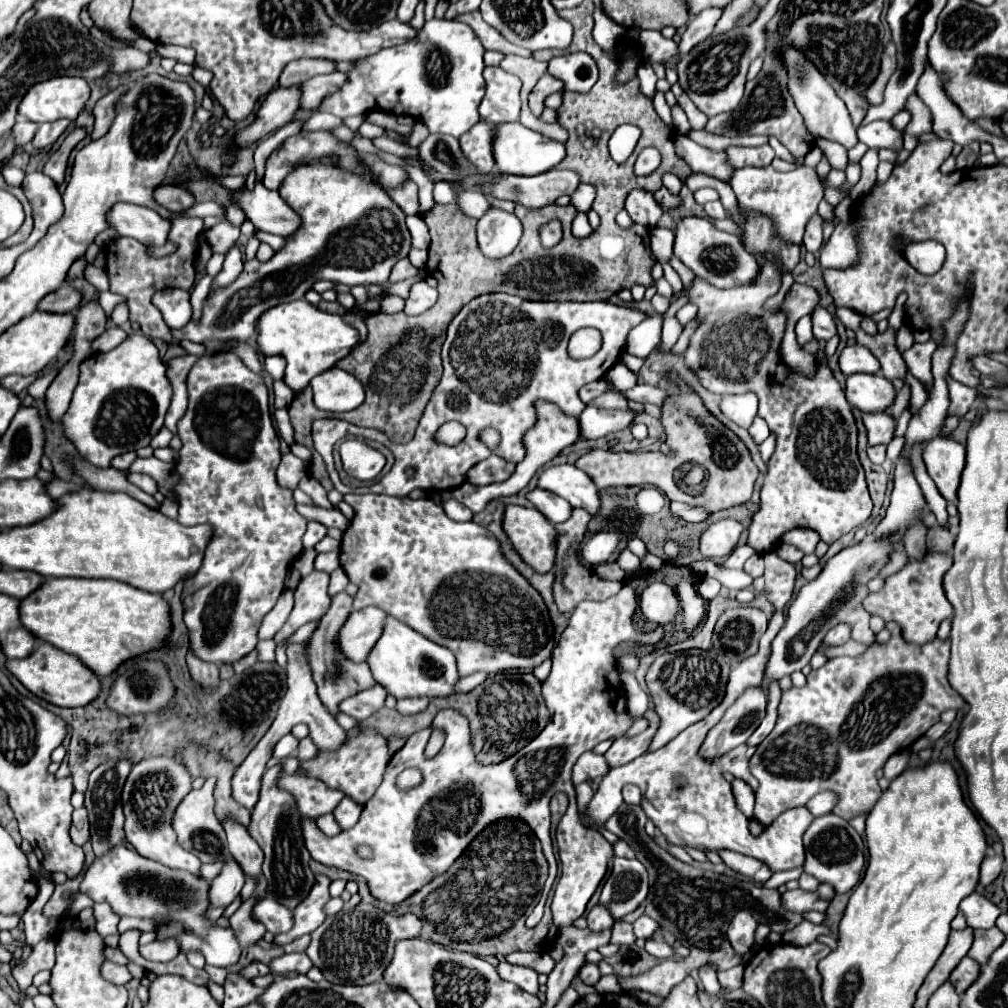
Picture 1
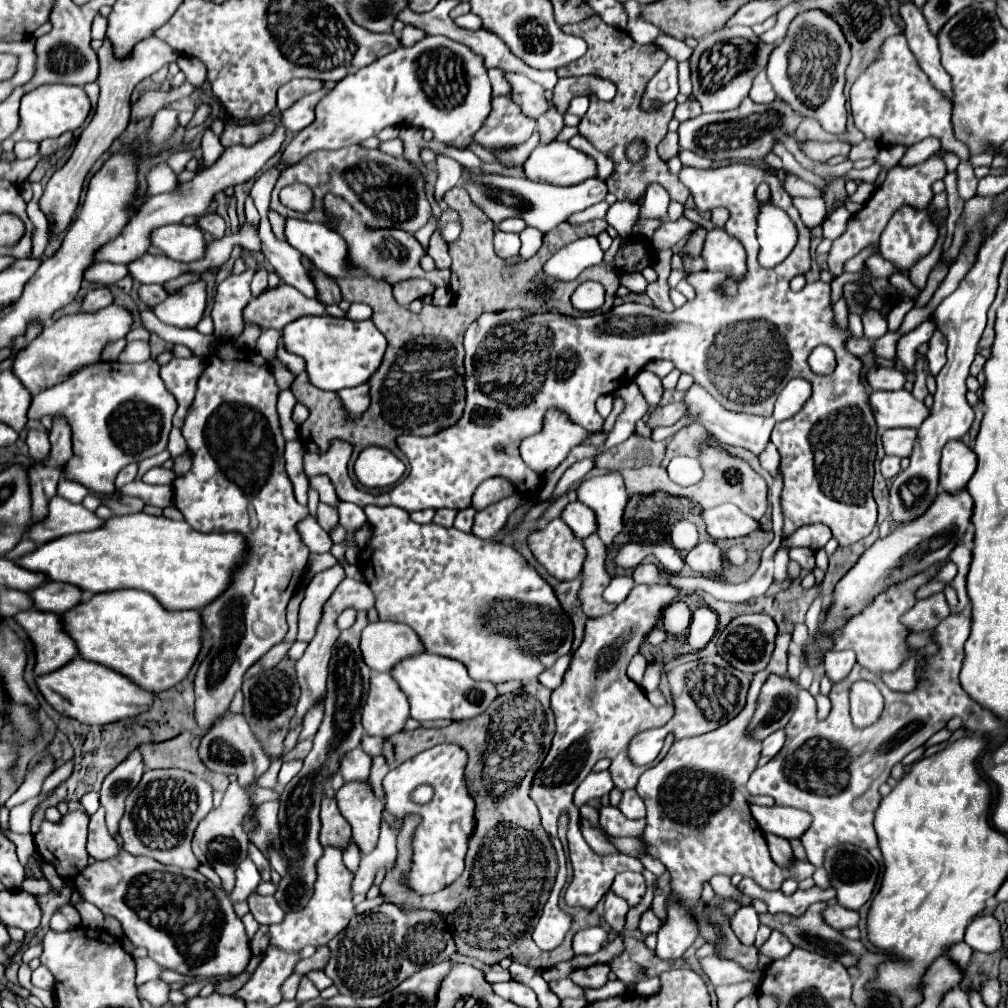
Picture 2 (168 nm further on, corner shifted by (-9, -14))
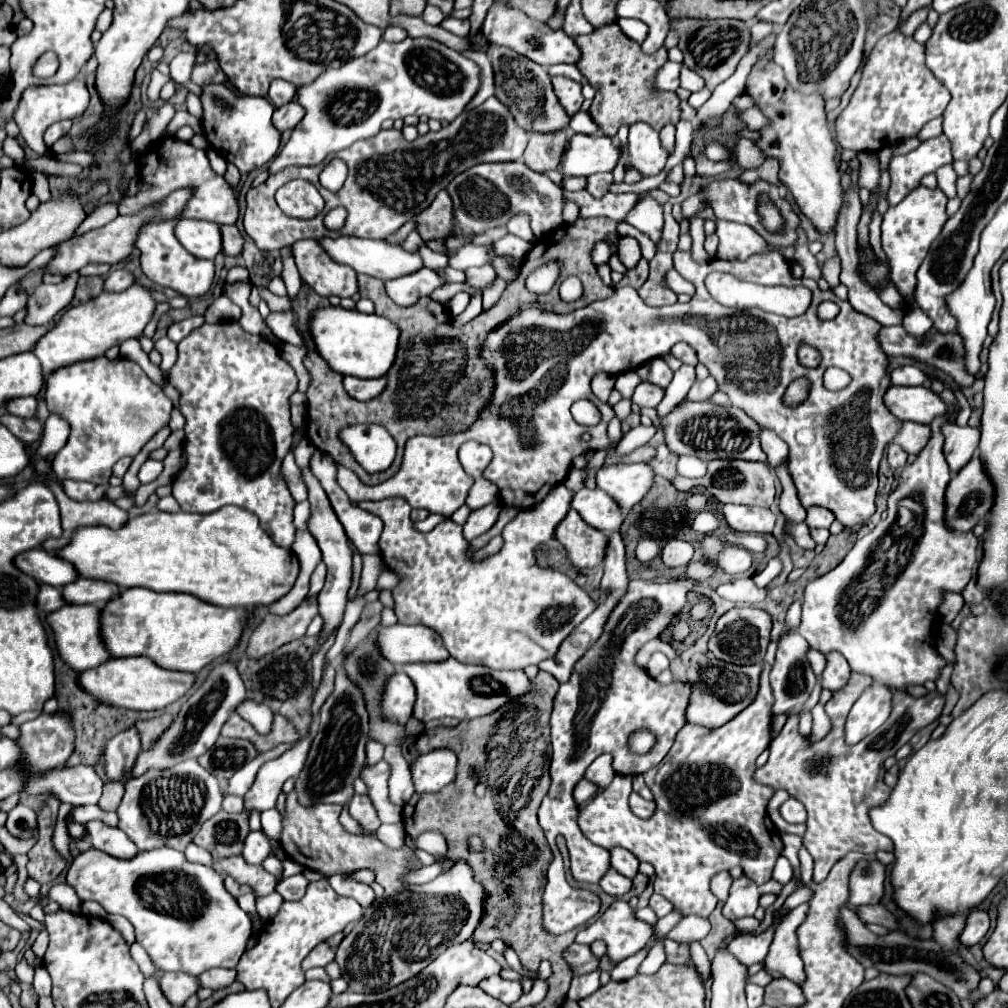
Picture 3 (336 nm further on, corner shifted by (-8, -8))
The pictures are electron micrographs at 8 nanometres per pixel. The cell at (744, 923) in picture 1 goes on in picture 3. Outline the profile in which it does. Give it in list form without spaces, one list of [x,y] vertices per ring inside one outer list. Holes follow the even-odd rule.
[[[742,876],[742,878],[732,882],[730,898],[724,904],[722,914],[732,922],[740,920],[740,918],[746,918],[746,916],[754,916],[754,912],[758,908],[760,894],[774,893],[779,895],[783,886],[773,879],[758,885],[750,882],[746,876]]]

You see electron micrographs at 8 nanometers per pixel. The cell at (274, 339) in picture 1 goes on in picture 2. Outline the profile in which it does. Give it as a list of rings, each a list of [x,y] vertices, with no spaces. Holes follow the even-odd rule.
[[[303,316],[283,328],[283,342],[289,352],[305,358],[311,384],[321,390],[343,390],[365,384],[383,360],[387,340],[371,320],[351,322],[335,316]]]

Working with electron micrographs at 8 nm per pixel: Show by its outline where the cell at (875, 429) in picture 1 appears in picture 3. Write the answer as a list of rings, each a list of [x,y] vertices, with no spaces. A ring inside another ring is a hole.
[[[904,422],[892,442],[902,446],[908,454],[918,454],[918,450],[922,450],[922,446],[926,446],[928,440],[930,440],[930,426]]]

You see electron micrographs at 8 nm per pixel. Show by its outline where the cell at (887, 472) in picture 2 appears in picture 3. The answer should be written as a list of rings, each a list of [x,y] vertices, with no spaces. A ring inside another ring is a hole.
[[[890,444],[890,446],[888,446],[888,464],[890,464],[892,470],[902,468],[902,466],[906,464],[906,456],[908,456],[908,454],[906,454],[900,446],[896,446],[896,444]]]

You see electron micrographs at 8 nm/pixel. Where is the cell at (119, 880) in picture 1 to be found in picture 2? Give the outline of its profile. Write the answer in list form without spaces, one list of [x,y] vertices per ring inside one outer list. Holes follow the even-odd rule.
[[[125,850],[119,856],[93,862],[75,878],[75,886],[83,900],[95,904],[103,914],[117,918],[123,926],[125,936],[135,944],[149,950],[149,958],[155,960],[161,968],[175,970],[183,976],[237,976],[241,974],[251,958],[249,938],[241,918],[233,910],[233,902],[229,896],[217,888],[211,880],[207,880],[197,870],[183,870],[167,864],[159,864],[157,860],[145,856],[133,856]]]

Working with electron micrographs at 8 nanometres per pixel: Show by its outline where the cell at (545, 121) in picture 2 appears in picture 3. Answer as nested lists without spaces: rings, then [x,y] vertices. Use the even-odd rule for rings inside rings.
[[[556,130],[556,132],[530,132],[530,142],[524,152],[524,162],[538,172],[556,170],[558,154],[562,154],[562,146],[570,138],[570,130]]]

